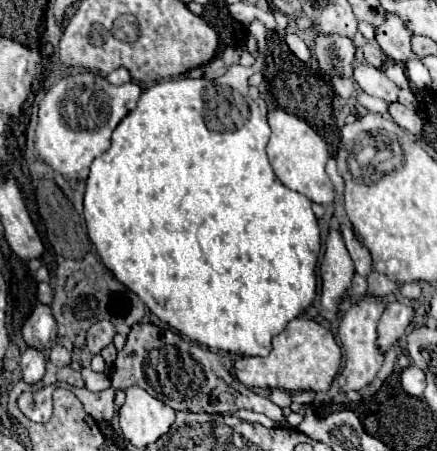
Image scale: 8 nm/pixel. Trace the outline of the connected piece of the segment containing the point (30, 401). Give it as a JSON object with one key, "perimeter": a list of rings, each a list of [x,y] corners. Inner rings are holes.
{"perimeter":[[[51,385],[51,387],[45,387],[43,391],[39,389],[37,393],[23,393],[21,397],[19,397],[19,409],[21,409],[21,413],[25,415],[25,417],[29,417],[31,421],[35,421],[35,423],[47,423],[49,419],[51,419],[51,413],[53,413],[53,405],[51,405],[51,409],[49,409],[49,401],[51,401],[51,393],[53,393],[53,389],[55,389],[57,385]]]}

